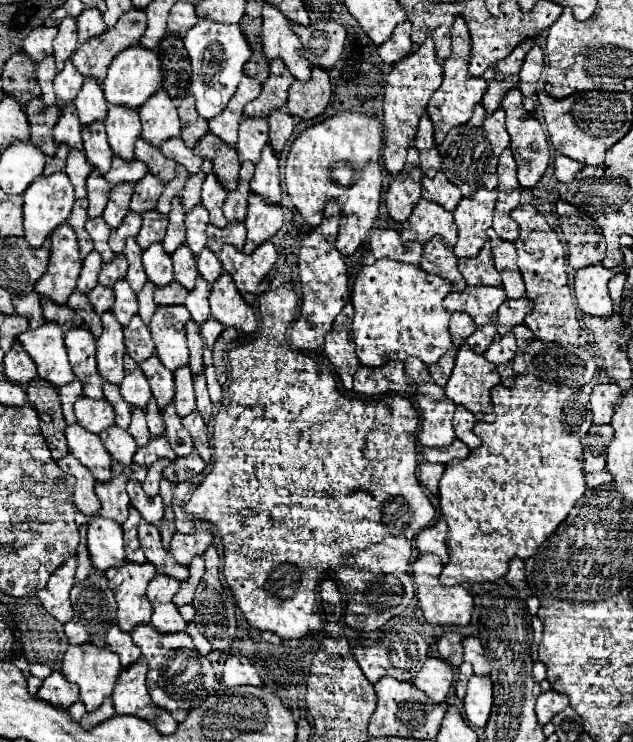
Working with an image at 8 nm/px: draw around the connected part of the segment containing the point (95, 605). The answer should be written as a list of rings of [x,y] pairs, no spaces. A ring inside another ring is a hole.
[[[92,570],[90,576],[84,582],[74,584],[70,600],[72,600],[72,608],[74,608],[74,618],[68,624],[64,624],[68,640],[72,644],[74,642],[76,644],[92,642],[92,644],[98,644],[98,646],[106,646],[106,642],[104,642],[106,630],[108,630],[110,624],[116,622],[116,600],[114,600],[114,592],[110,590],[104,572]]]

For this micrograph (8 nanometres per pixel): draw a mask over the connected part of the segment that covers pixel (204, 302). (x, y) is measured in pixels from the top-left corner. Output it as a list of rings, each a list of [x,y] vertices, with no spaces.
[[[202,276],[196,278],[196,286],[194,286],[194,290],[188,292],[184,304],[186,304],[188,312],[192,314],[192,318],[194,318],[198,324],[202,324],[204,320],[210,318],[210,306],[208,306],[208,284],[206,284],[206,280],[204,280]]]

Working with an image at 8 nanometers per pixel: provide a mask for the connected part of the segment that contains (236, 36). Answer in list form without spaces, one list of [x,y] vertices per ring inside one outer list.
[[[200,18],[184,36],[168,34],[158,46],[164,80],[164,90],[174,96],[194,94],[196,110],[202,118],[210,120],[218,116],[228,100],[234,96],[252,50],[238,24],[222,24],[208,18]]]

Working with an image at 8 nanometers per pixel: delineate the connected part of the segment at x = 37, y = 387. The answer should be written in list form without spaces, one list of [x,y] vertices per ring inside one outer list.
[[[34,378],[26,386],[26,394],[28,394],[28,402],[38,410],[42,434],[52,452],[52,458],[60,460],[64,454],[68,454],[68,444],[64,438],[66,422],[60,408],[58,388],[42,378]]]

